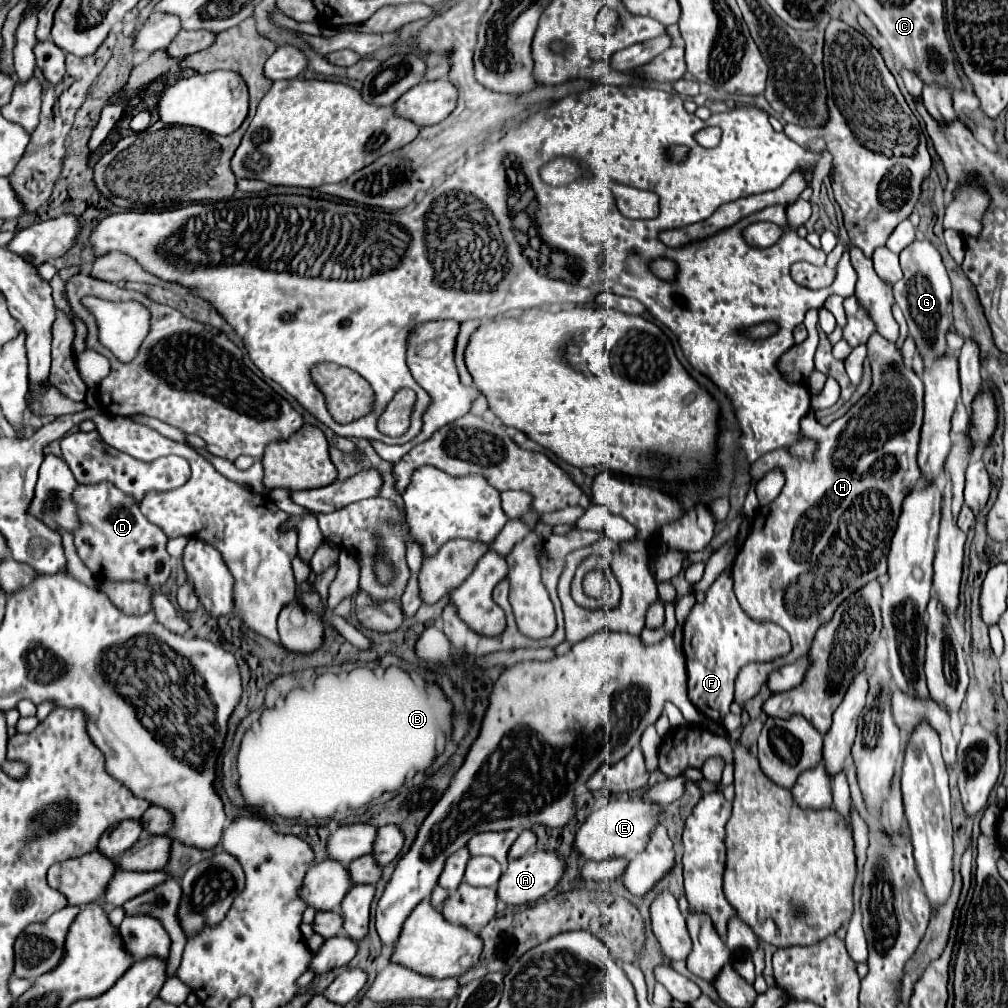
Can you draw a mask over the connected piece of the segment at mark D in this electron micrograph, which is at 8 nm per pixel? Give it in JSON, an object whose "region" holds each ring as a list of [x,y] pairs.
{"region":[[[99,483],[97,487],[79,485],[73,499],[79,505],[79,517],[83,523],[79,531],[73,533],[75,547],[81,561],[97,579],[139,581],[153,589],[165,585],[171,575],[171,557],[165,551],[167,537],[143,517],[129,495],[115,491],[111,483]]]}

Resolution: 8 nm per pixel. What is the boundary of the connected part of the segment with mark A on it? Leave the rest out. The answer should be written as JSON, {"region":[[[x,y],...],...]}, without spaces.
{"region":[[[527,853],[509,861],[497,883],[497,899],[507,905],[525,905],[549,893],[563,873],[563,861],[555,853]]]}

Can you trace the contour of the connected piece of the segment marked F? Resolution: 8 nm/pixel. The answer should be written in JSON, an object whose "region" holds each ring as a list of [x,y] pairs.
{"region":[[[723,571],[715,579],[715,583],[705,591],[705,601],[695,603],[695,607],[691,609],[689,621],[685,621],[683,627],[683,651],[687,657],[687,673],[689,673],[689,701],[703,715],[719,723],[729,713],[729,705],[733,703],[733,681],[739,669],[751,661],[773,661],[777,657],[783,657],[791,651],[791,643],[789,643],[789,635],[779,625],[751,623],[751,619],[743,615],[743,609],[739,607],[739,603],[735,603],[731,571]]]}

